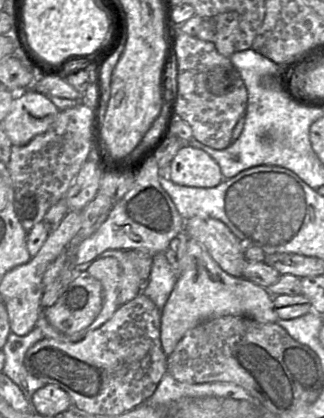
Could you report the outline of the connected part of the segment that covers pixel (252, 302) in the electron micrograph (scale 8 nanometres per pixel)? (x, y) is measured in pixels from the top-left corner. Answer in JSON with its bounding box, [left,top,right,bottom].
[160,238,279,356]

